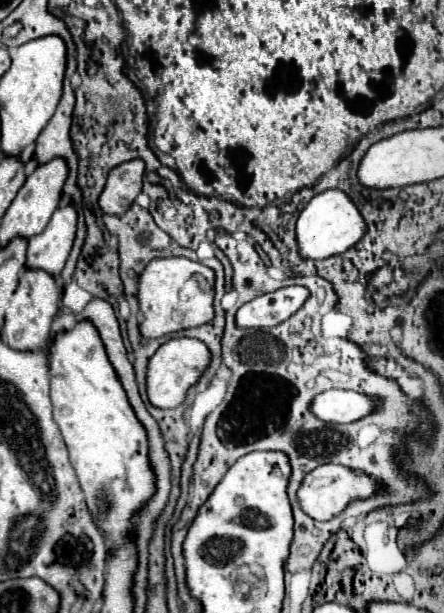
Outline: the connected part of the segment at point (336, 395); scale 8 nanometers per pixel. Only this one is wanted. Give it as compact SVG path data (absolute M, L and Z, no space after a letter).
M326 390L314 396L308 410L324 422L354 422L374 410L376 400L352 390Z

